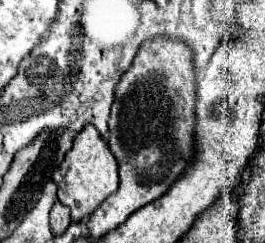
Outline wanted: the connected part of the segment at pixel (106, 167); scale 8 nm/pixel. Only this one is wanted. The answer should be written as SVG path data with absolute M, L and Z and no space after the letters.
M85 125L75 135L73 147L67 151L59 171L55 171L51 175L51 181L57 185L59 201L71 209L73 221L81 221L83 217L91 215L97 209L97 205L103 203L107 199L107 195L111 195L117 189L117 185L119 185L117 161L109 149L109 145L103 141L103 137L99 135L99 131L93 125Z

